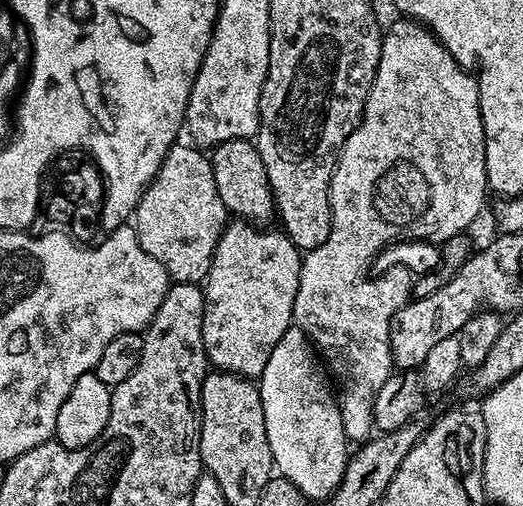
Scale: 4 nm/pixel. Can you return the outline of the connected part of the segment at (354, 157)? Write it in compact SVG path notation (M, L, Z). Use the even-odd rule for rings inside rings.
M398 17L389 28L385 28L380 49L380 65L376 69L376 77L372 81L372 89L368 93L368 101L364 105L362 121L358 128L344 141L342 151L338 154L338 163L334 166L332 181L330 182L330 212L332 213L332 229L328 233L328 241L316 249L305 252L302 257L302 268L298 274L298 288L294 302L293 326L300 328L307 339L316 348L317 354L324 360L324 367L332 376L333 386L336 388L336 398L340 409L340 421L344 425L347 440L365 441L371 438L374 426L374 406L376 393L388 381L388 377L395 370L394 354L390 348L390 324L395 313L406 306L412 298L412 287L404 280L394 280L393 277L374 277L366 279L371 270L371 262L380 252L390 244L401 243L403 240L426 240L429 243L441 245L452 237L463 234L478 219L482 206L486 203L486 138L484 137L484 121L480 117L480 97L478 96L477 78L467 68L461 67L451 57L448 49L443 45L429 27L417 23L414 19Z

